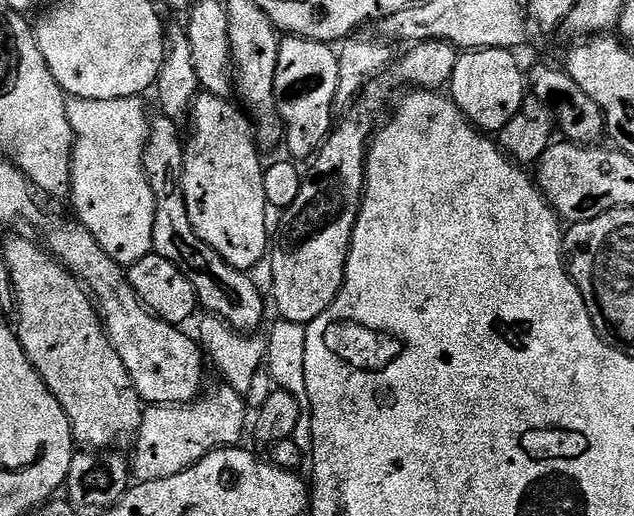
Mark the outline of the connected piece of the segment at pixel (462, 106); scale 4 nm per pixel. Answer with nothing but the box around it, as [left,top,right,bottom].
[447,48,527,134]

